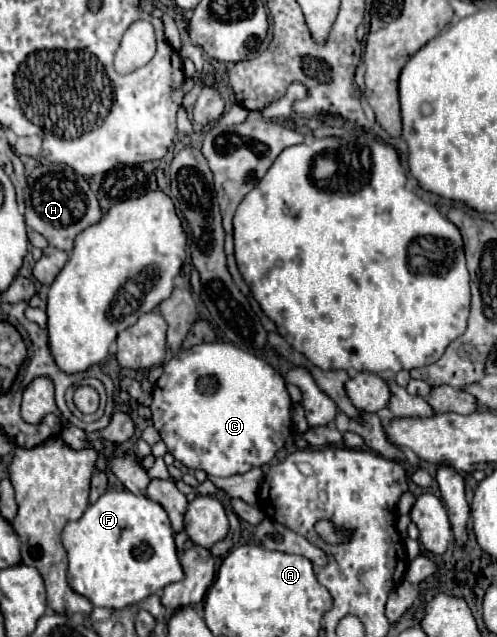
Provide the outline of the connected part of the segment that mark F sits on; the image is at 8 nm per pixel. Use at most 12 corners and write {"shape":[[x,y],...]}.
{"shape":[[106,491],[64,527],[70,587],[136,605],[184,579],[166,511]]}

